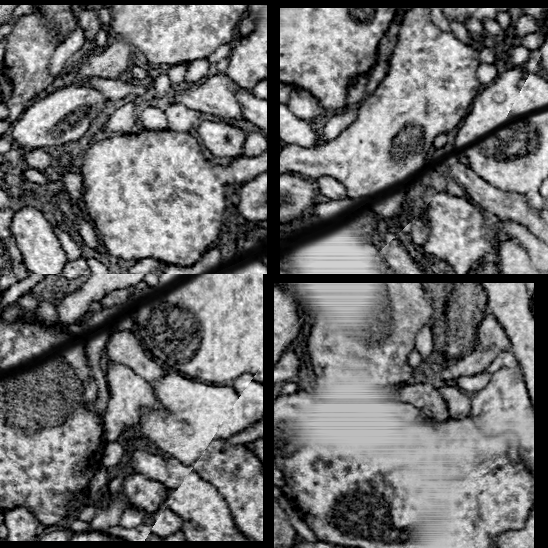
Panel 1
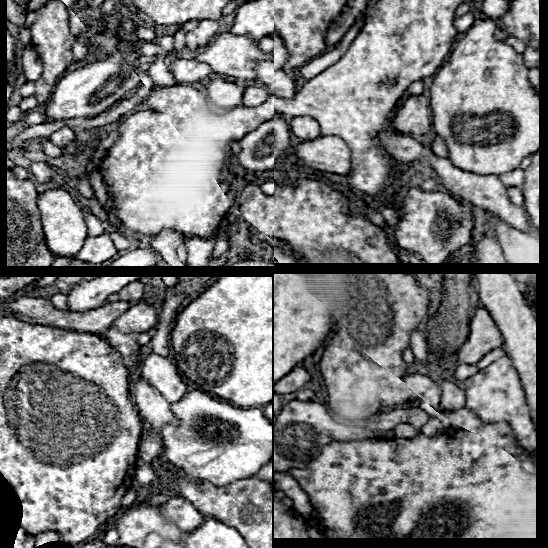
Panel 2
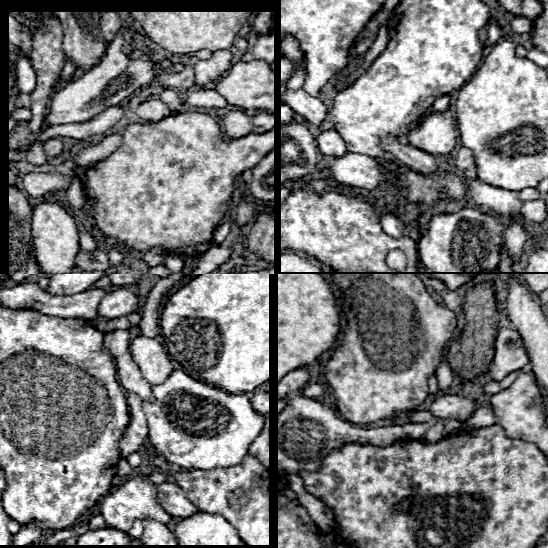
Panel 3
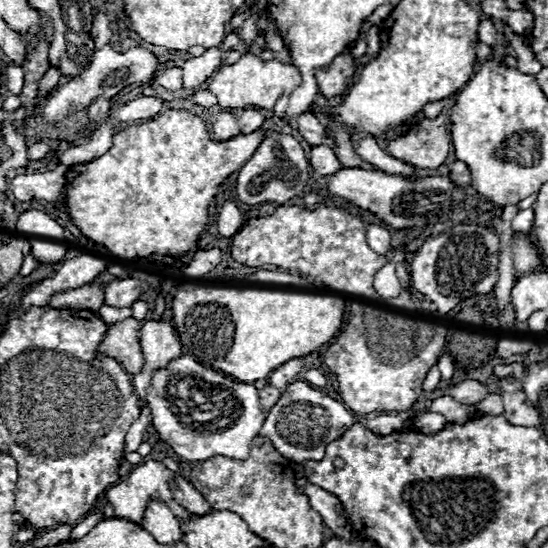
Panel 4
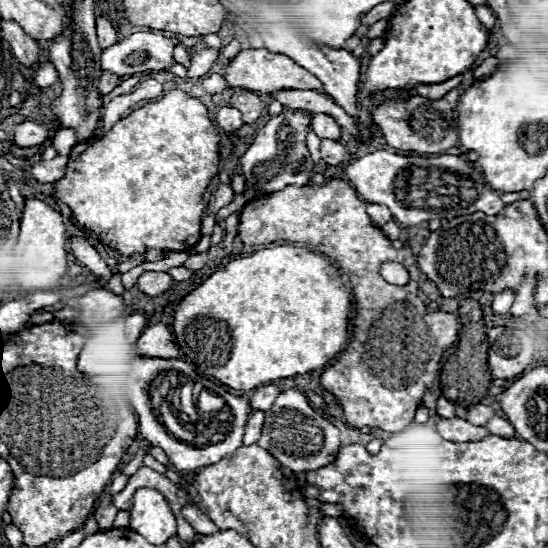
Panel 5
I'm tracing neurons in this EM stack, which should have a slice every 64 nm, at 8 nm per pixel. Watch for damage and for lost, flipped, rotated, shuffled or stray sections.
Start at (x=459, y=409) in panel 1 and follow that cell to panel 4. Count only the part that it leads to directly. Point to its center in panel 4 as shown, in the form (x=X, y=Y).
(x=493, y=404)

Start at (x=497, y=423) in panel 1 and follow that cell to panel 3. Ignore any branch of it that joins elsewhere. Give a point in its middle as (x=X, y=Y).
(x=521, y=420)

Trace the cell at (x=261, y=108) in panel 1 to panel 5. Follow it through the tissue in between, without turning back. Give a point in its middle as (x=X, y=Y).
(x=323, y=125)

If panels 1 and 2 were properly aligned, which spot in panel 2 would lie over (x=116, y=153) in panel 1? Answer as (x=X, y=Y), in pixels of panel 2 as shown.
(x=140, y=127)

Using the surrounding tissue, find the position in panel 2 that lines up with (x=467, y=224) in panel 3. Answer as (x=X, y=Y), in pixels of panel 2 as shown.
(x=442, y=207)

